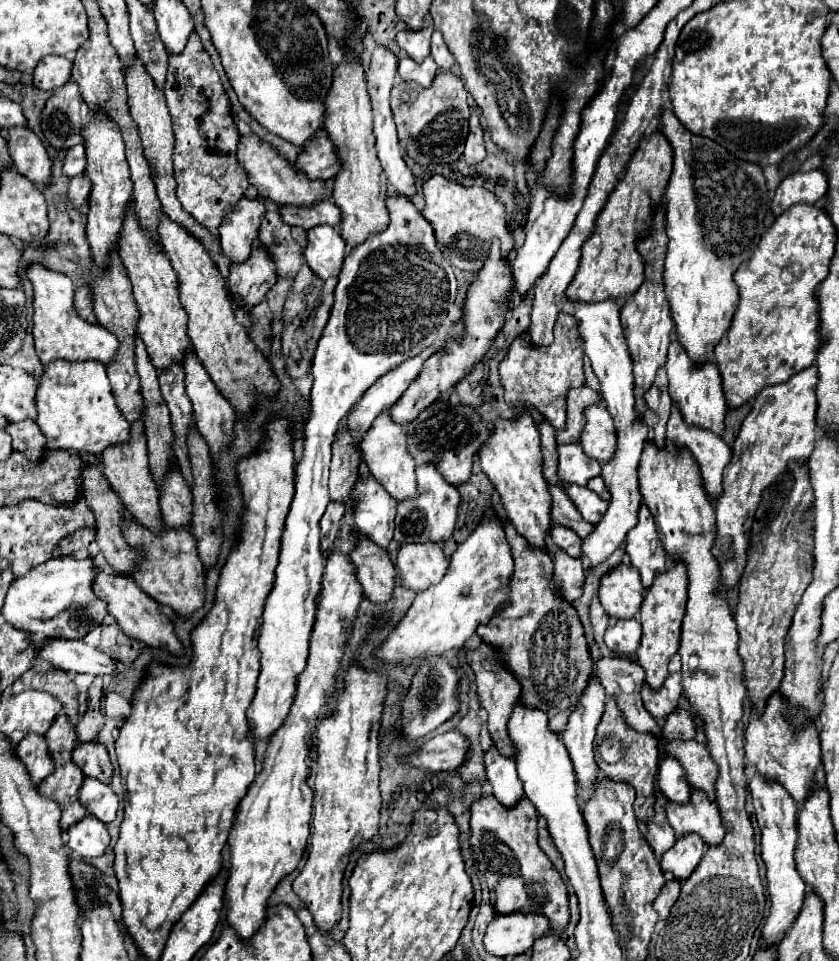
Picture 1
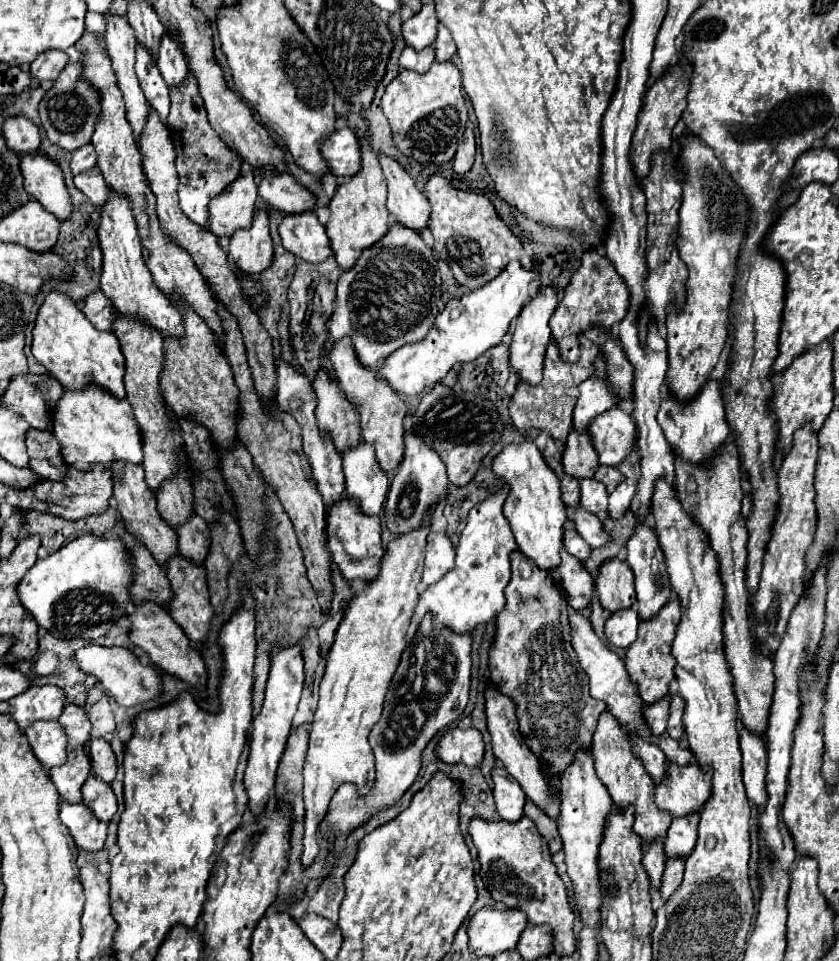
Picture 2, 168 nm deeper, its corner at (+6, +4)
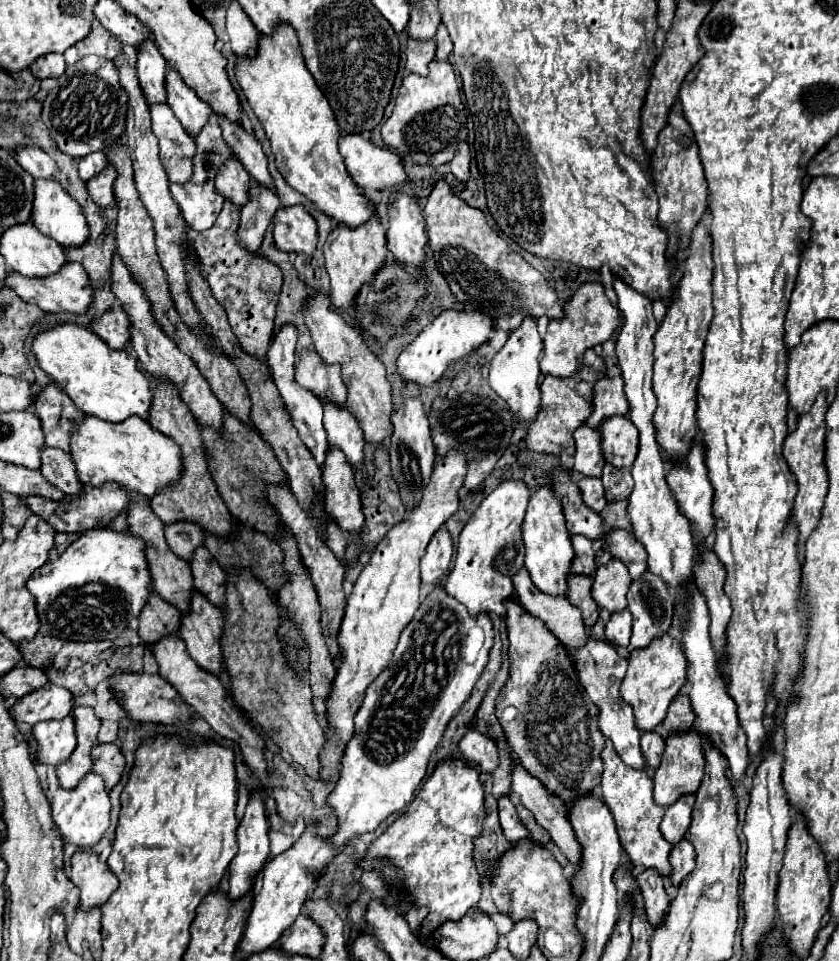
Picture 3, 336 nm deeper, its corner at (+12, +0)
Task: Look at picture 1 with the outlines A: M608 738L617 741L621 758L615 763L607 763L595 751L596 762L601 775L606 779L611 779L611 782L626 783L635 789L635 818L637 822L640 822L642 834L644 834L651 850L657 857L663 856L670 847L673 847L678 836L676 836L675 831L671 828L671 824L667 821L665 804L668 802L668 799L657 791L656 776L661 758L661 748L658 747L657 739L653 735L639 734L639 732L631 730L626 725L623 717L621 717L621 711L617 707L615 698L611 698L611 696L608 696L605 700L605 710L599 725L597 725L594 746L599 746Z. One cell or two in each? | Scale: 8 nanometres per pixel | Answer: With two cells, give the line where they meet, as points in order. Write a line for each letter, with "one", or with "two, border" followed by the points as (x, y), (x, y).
A: two, border (657, 791), (655, 793), (654, 814), (641, 825)

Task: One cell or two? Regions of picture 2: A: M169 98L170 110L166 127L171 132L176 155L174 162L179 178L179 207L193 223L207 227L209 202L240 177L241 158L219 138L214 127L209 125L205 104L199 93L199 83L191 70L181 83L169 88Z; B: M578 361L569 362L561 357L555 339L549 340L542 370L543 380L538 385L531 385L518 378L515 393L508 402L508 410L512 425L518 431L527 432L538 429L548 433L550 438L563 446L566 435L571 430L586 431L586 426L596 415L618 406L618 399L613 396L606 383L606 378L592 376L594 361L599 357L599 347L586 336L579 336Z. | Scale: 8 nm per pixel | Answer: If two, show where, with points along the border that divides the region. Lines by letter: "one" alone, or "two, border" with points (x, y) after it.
A: one
B: two, border (592, 376), (586, 378), (577, 387), (578, 394), (571, 414), (572, 429)

